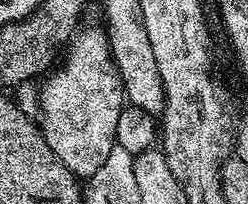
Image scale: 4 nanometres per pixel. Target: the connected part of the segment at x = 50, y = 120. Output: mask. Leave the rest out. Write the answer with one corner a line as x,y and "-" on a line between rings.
101,28
84,30
69,43
63,61
44,79
45,90
43,86
39,94
39,125
46,142
80,180
88,180
103,167
109,148
115,143
119,112
126,105
125,89
109,50
109,37

